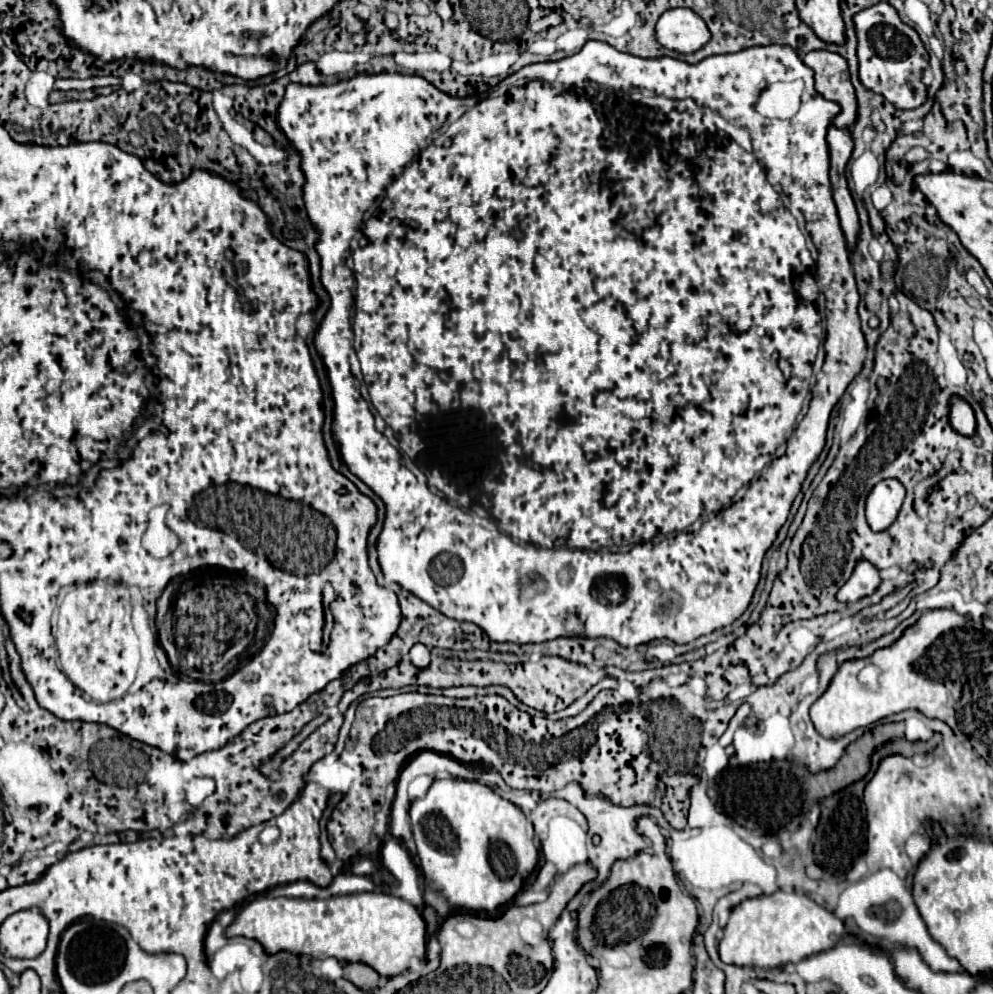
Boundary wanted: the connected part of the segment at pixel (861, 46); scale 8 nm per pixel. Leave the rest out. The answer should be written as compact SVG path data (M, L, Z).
M878 2L870 8L864 8L854 14L854 28L856 28L856 38L858 38L858 62L860 62L860 82L878 94L882 94L886 100L890 100L896 108L918 108L926 100L926 86L920 82L920 72L928 66L928 52L916 34L914 28L906 26L898 12L888 4L888 2Z

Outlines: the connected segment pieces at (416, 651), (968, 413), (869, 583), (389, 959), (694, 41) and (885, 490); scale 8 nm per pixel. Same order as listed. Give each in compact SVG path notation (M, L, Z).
M416 644L410 650L410 662L418 668L426 668L430 664L430 648L426 648L424 644Z
M958 396L952 398L950 424L954 426L954 430L958 430L960 434L966 434L966 436L972 436L974 434L974 428L976 428L976 420L974 420L974 412L972 412L970 404L964 402Z
M860 560L848 578L848 582L838 590L836 598L840 602L856 602L862 596L872 594L880 584L880 570L868 560Z
M384 892L344 894L344 896L330 896L326 900L262 896L248 902L248 906L242 908L236 920L226 928L226 936L254 938L270 954L278 950L288 950L294 954L312 954L314 958L334 956L340 962L364 962L372 966L380 976L386 976L386 978L402 974L414 956L422 958L426 952L426 924L420 912L410 902Z
M672 8L658 18L656 38L664 48L688 54L702 48L710 40L710 32L694 10Z
M896 478L878 482L866 498L866 518L874 532L886 530L898 516L904 500L904 486Z

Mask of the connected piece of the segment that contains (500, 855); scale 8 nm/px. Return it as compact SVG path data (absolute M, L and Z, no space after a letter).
M460 778L434 780L426 796L416 798L410 806L412 834L418 846L418 856L422 862L422 872L426 880L448 896L452 908L464 908L474 912L496 912L500 906L508 904L522 882L530 876L538 862L538 850L534 848L532 822L524 812L510 800L498 796L494 790L480 782L468 782Z

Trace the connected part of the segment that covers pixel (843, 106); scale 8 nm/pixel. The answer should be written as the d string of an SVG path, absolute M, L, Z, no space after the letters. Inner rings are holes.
M812 50L802 62L814 70L816 92L826 100L840 104L840 112L834 116L834 126L848 128L856 120L856 96L846 60L836 52Z

